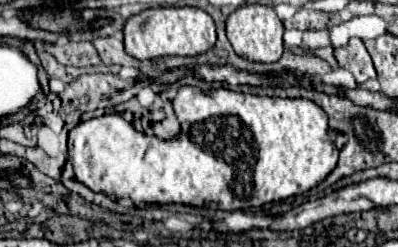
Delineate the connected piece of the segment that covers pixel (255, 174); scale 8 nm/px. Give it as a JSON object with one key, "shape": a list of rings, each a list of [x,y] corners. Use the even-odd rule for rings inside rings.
{"shape":[[[182,86],[174,98],[174,112],[182,124],[180,138],[158,140],[136,132],[120,114],[106,114],[80,122],[68,134],[68,154],[76,178],[94,192],[128,198],[134,204],[186,204],[196,208],[216,206],[218,210],[248,210],[316,188],[338,162],[338,150],[328,134],[326,112],[304,98],[252,96],[226,88],[204,92],[196,86]]]}

